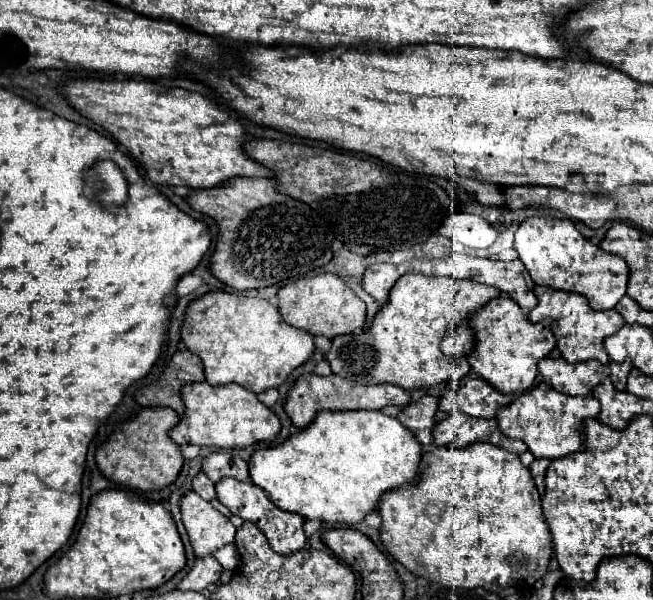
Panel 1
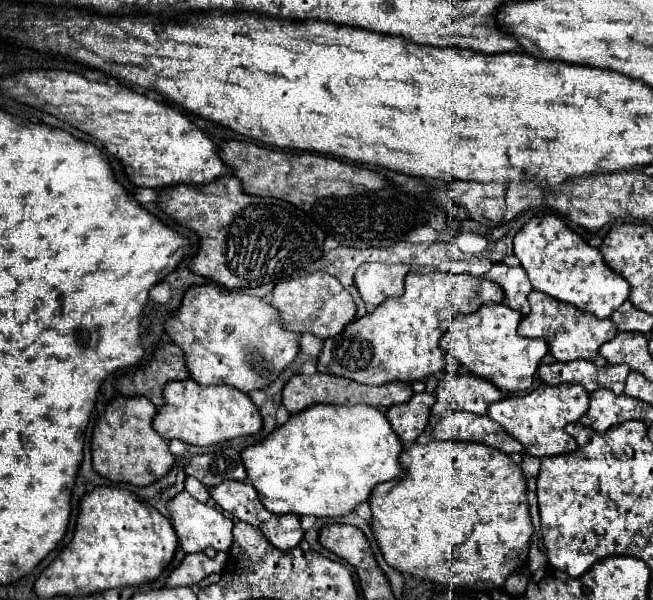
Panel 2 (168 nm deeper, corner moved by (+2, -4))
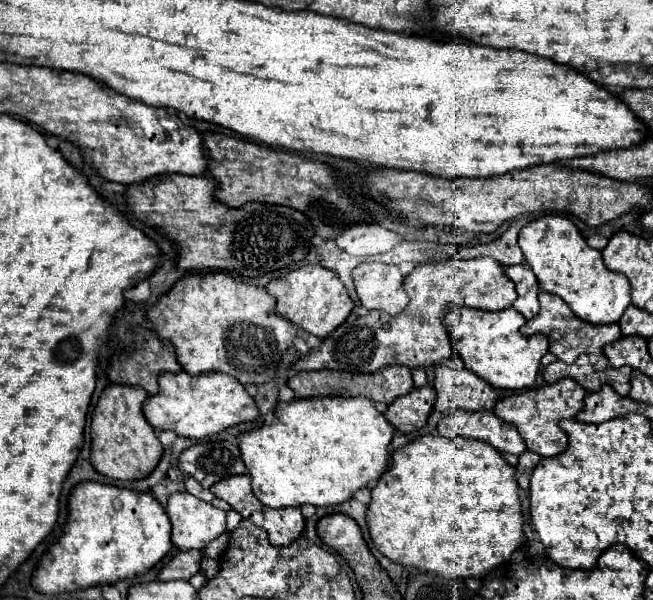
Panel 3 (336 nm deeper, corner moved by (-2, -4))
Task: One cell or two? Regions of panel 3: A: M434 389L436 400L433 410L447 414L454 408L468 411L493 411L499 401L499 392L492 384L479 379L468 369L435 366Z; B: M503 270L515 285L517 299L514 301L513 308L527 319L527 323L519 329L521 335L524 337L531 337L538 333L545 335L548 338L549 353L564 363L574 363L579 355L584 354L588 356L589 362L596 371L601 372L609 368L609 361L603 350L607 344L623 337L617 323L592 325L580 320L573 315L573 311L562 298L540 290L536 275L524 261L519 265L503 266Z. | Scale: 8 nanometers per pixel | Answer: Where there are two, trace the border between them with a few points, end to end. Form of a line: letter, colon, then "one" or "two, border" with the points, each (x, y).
A: one
B: two, border (541, 291), (537, 296), (539, 310), (532, 318), (527, 320)

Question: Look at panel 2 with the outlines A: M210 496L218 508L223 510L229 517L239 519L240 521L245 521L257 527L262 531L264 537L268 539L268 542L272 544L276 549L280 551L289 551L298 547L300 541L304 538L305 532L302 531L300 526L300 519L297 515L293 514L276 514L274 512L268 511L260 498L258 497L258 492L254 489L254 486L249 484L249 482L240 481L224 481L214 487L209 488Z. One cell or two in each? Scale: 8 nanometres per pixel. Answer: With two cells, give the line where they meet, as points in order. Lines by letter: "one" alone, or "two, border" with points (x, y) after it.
A: one

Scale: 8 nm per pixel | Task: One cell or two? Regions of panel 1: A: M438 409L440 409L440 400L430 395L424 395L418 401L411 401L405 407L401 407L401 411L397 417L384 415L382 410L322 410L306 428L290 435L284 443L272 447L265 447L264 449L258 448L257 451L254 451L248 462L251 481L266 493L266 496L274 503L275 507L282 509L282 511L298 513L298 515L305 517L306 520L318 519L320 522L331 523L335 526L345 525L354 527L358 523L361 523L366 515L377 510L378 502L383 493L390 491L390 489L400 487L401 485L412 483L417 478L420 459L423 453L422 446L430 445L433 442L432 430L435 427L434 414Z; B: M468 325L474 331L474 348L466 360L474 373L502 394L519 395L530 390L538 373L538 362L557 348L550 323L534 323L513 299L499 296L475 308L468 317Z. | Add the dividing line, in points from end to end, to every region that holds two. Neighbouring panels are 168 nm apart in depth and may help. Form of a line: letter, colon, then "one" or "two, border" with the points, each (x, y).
A: two, border (397, 417), (409, 431), (422, 445)
B: one

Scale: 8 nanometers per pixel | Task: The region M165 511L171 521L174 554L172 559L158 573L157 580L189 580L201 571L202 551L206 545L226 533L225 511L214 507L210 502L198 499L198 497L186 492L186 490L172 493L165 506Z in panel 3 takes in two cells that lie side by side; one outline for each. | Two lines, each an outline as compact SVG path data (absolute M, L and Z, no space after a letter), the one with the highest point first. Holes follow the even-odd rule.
M186 490L172 493L165 506L165 511L171 521L171 538L174 551L200 550L202 552L208 543L227 531L225 511L214 507L210 502L198 499Z
M200 550L174 551L172 559L164 565L158 573L157 580L189 580L196 573L201 571L201 558L203 553Z

